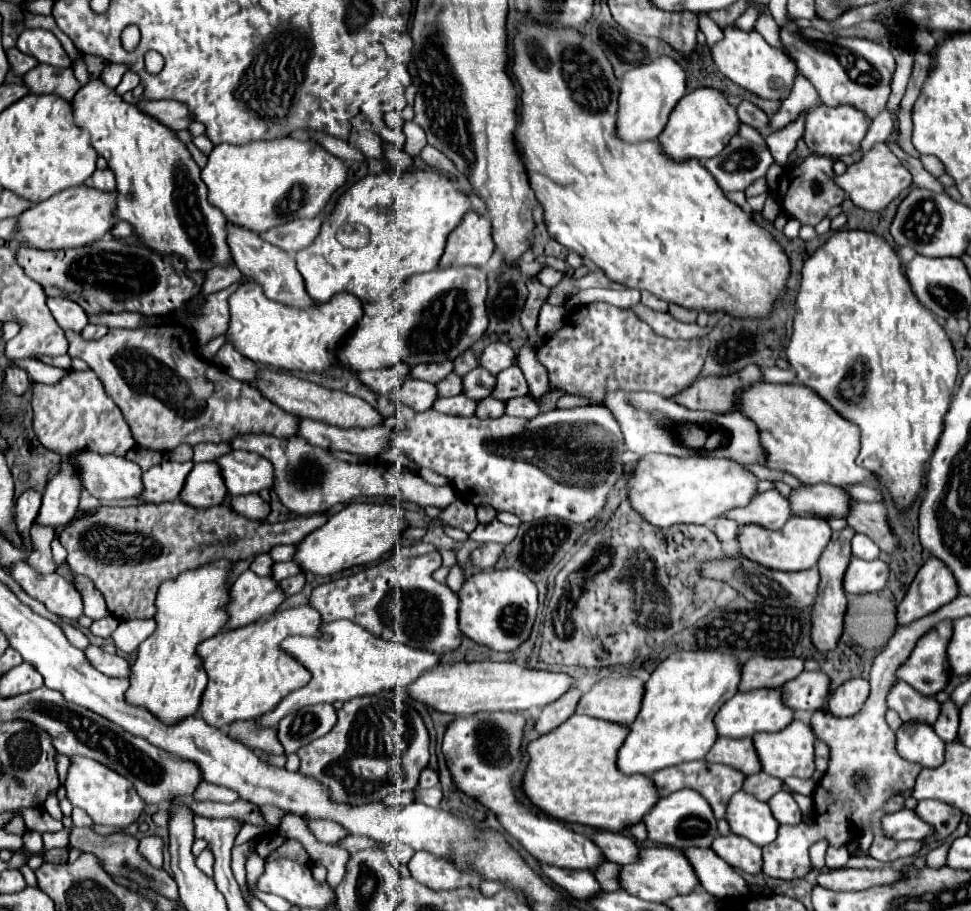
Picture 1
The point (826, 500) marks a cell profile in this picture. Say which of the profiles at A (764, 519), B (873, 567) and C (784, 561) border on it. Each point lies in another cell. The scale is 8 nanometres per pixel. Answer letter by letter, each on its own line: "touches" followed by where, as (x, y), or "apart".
A: touches (789, 505)
B: apart
C: touches (810, 515)

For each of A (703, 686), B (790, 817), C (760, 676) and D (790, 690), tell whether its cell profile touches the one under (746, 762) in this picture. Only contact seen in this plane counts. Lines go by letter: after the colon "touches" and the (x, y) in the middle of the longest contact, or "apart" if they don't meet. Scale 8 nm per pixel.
A: touches (711, 747)
B: apart
C: apart
D: apart

